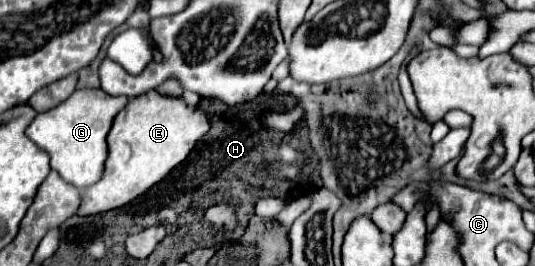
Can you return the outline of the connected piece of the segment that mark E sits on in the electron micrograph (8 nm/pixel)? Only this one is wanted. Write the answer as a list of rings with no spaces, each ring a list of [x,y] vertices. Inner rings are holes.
[[[153,89],[147,95],[129,99],[109,131],[109,161],[105,163],[105,177],[97,185],[83,191],[77,213],[105,213],[147,193],[189,157],[195,143],[209,131],[209,127],[209,115],[199,107],[187,105],[181,97],[161,95]]]

